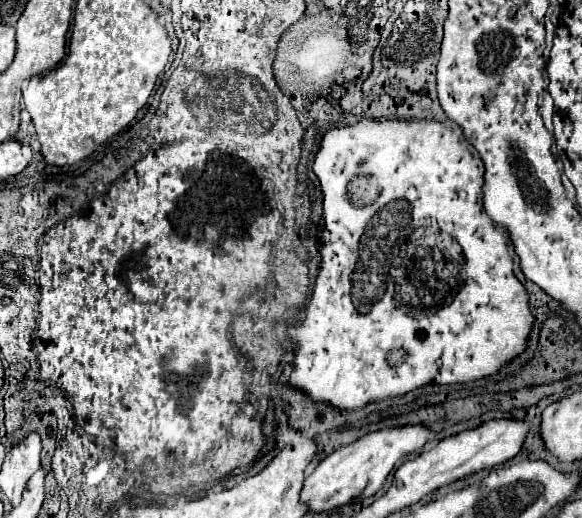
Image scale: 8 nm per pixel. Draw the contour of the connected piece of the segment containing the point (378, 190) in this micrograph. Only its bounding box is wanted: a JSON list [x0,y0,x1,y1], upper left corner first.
[289,119,533,409]

